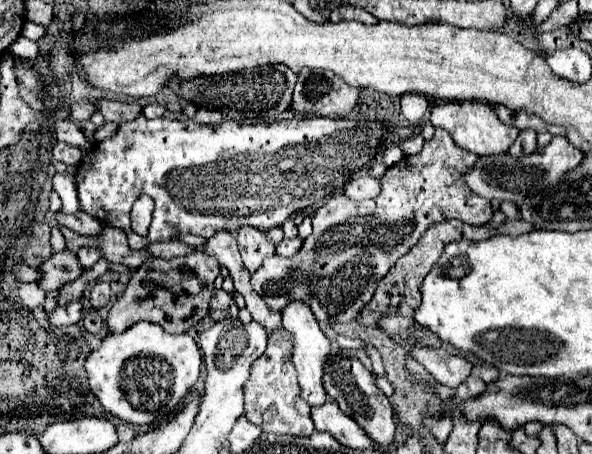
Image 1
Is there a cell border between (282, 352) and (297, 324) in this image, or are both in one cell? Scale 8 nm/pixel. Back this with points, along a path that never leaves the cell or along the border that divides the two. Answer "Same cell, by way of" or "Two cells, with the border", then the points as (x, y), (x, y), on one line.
Two cells, with the border (282, 326), (293, 336), (292, 360), (297, 372), (297, 387), (299, 387), (301, 399), (311, 407)

